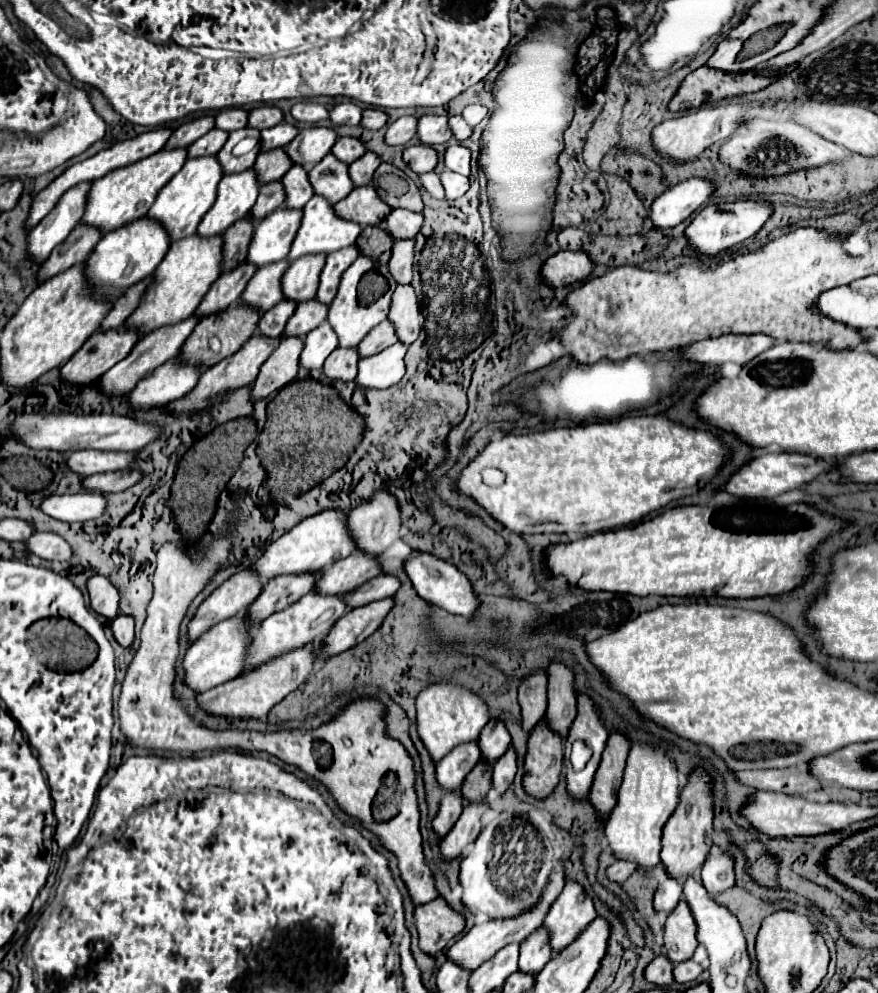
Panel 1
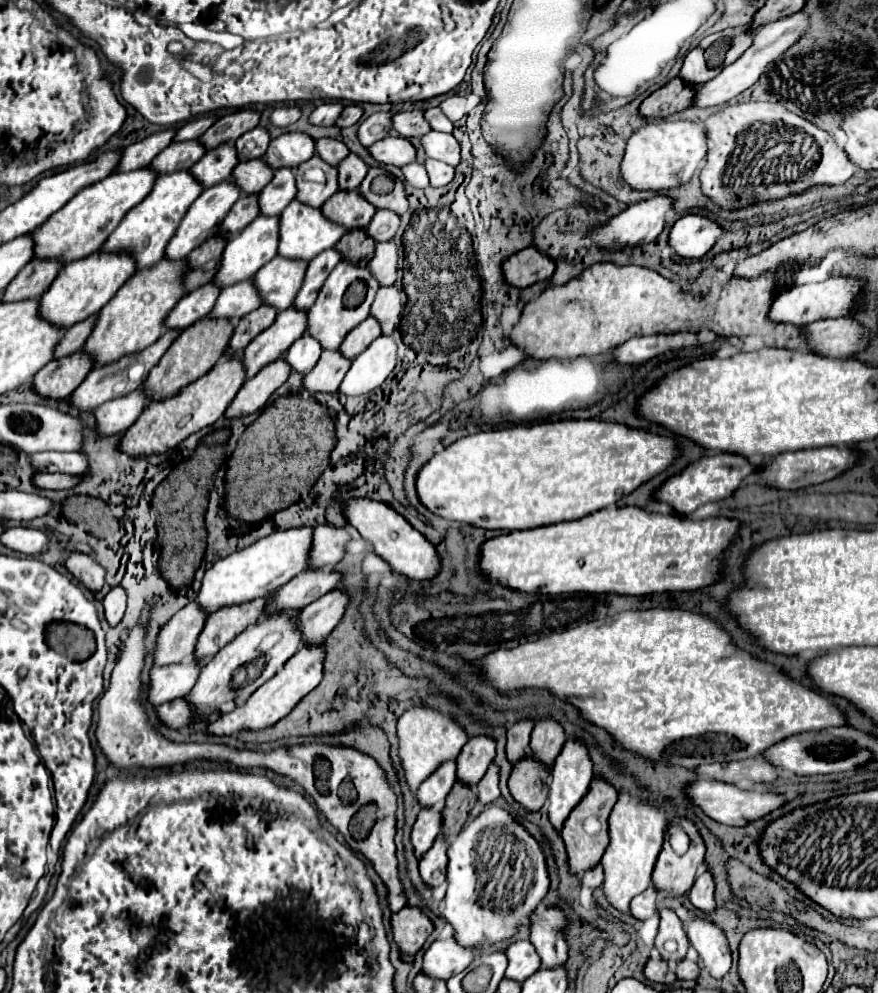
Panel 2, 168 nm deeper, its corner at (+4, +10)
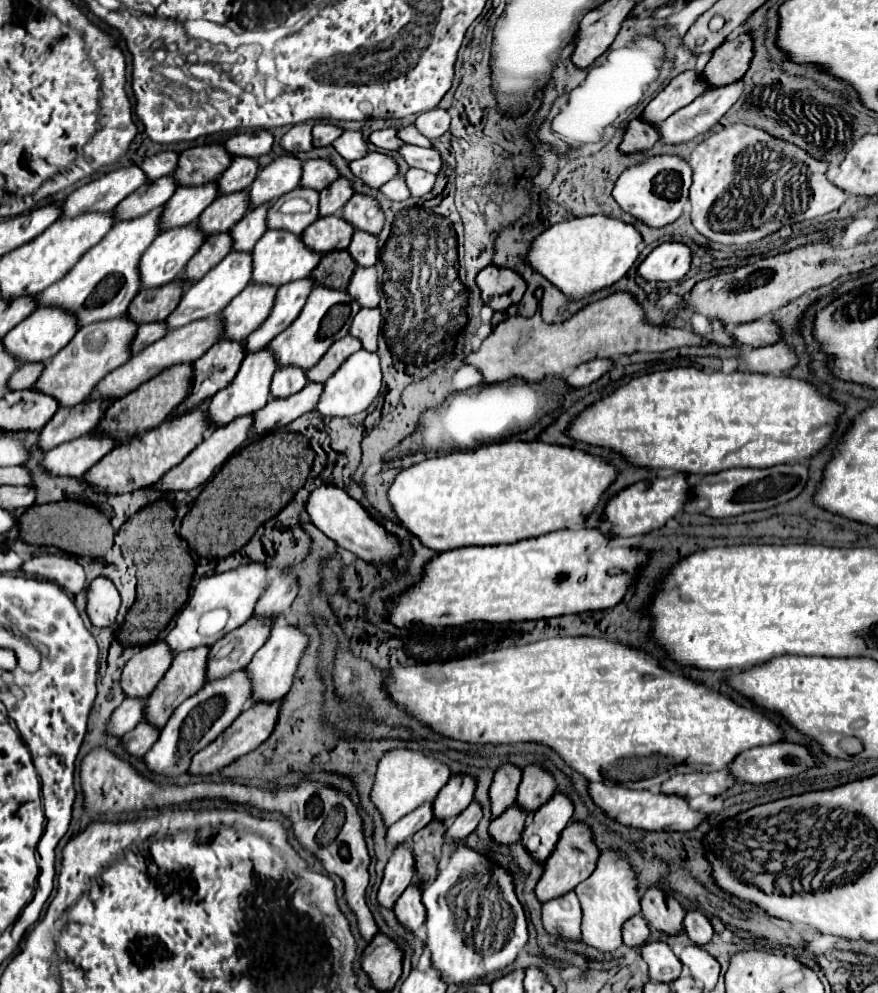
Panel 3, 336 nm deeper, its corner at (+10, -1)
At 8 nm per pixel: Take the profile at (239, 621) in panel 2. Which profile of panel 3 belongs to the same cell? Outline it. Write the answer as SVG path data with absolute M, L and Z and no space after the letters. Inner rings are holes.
M196 647L192 651L182 651L174 657L172 667L168 669L168 673L164 675L162 683L152 691L152 695L148 697L146 703L146 721L150 721L156 727L164 727L164 723L168 721L168 715L172 715L172 711L190 695L194 695L204 683L206 683L206 663L208 663L208 653L210 647Z

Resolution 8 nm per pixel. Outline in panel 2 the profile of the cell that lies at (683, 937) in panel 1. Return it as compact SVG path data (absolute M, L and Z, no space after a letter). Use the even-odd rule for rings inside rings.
M668 908L660 910L660 930L656 936L658 954L666 962L680 962L680 960L684 960L688 946L690 946L690 942L686 938L680 918Z

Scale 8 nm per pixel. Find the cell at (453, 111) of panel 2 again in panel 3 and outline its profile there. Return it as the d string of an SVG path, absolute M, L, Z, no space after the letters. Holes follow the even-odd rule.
M436 107L432 111L424 111L416 121L414 125L430 139L436 139L440 135L444 135L448 129L450 129L450 115L448 111Z

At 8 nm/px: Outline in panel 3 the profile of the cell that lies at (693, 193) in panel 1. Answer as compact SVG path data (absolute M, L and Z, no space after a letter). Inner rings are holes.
M588 215L552 225L538 235L532 245L534 247L528 253L530 265L540 275L548 277L570 299L582 299L594 291L610 287L624 277L638 259L644 239L642 233L630 223L604 215Z

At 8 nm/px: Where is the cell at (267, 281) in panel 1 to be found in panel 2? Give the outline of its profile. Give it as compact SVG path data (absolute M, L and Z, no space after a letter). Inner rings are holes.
M246 280L242 284L234 284L232 288L222 290L218 296L218 302L208 312L206 318L210 318L210 320L224 318L230 322L238 322L242 316L250 314L258 306L260 306L260 296L258 296L252 280Z

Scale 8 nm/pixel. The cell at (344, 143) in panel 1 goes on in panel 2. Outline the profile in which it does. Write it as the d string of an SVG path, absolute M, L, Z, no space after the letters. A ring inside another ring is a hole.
M322 138L322 140L318 140L316 142L316 152L330 166L338 166L350 154L346 144L340 142L340 140L334 140L334 138Z

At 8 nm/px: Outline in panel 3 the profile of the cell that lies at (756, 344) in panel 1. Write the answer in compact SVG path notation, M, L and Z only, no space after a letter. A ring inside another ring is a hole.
M594 359L580 365L572 375L566 377L566 381L572 387L586 387L598 381L600 377L604 377L612 369L614 369L614 359Z

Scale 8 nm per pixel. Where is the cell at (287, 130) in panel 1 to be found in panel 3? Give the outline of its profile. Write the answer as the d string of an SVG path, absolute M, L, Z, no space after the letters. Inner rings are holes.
M234 157L230 167L220 175L220 193L236 193L252 185L258 173L258 161L254 157Z

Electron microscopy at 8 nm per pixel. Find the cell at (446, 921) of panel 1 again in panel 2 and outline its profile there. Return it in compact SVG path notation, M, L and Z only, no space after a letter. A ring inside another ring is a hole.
M402 908L392 916L390 924L392 938L398 944L402 958L412 958L432 934L432 922L418 908Z

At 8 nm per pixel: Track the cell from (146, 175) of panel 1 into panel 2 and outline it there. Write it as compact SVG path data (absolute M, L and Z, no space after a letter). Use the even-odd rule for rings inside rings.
M142 168L138 172L106 176L106 180L80 190L78 196L74 196L74 200L70 200L70 204L62 208L62 212L56 212L46 224L42 224L42 228L34 230L32 258L52 258L60 264L70 264L74 260L80 260L82 256L88 256L90 252L96 252L112 234L112 230L120 224L124 214L150 194L154 182L156 174L150 168Z

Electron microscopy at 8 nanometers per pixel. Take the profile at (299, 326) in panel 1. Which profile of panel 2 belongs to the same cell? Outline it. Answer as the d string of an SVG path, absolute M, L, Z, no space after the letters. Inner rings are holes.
M288 308L280 312L274 324L258 334L242 352L242 362L246 370L246 380L254 376L260 368L284 356L284 352L304 334L306 330L306 312Z

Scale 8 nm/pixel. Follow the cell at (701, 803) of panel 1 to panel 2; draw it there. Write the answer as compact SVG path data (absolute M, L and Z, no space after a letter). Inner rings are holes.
M686 818L680 820L680 826L690 838L688 852L680 856L670 848L670 844L664 844L652 872L654 888L672 896L682 896L692 888L696 880L696 870L704 862L704 842L696 826Z

